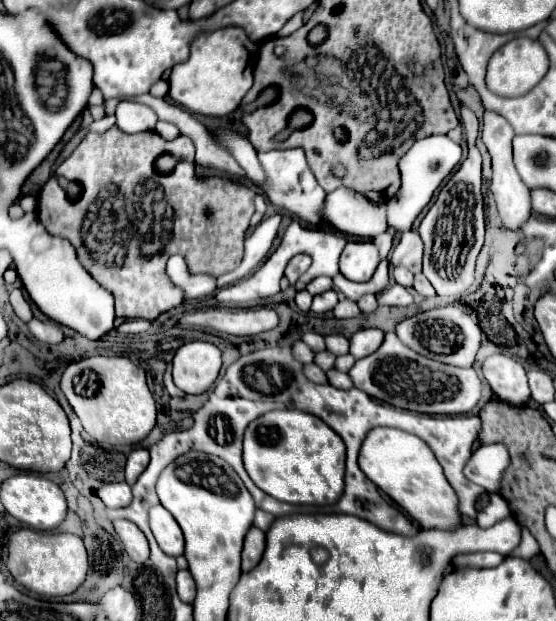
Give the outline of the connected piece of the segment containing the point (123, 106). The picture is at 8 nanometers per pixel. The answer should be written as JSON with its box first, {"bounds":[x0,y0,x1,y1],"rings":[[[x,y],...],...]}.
{"bounds":[115,100,159,134],"rings":[[[133,100],[120,101],[116,107],[115,116],[116,126],[129,134],[155,130],[155,124],[159,120],[149,106],[133,102]]]}

